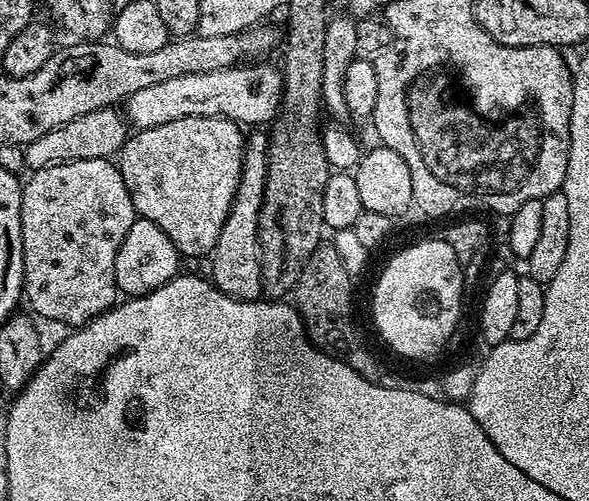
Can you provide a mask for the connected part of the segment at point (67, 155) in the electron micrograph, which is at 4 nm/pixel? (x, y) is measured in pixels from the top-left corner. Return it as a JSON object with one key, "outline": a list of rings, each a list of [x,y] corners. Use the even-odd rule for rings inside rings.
{"outline":[[[118,108],[89,111],[89,115],[69,119],[69,123],[53,127],[51,131],[45,131],[45,135],[41,135],[39,139],[30,141],[25,146],[25,165],[28,170],[34,171],[61,163],[73,163],[81,159],[101,159],[102,157],[111,159],[118,154],[119,148],[126,143],[128,136],[128,122]]]}

